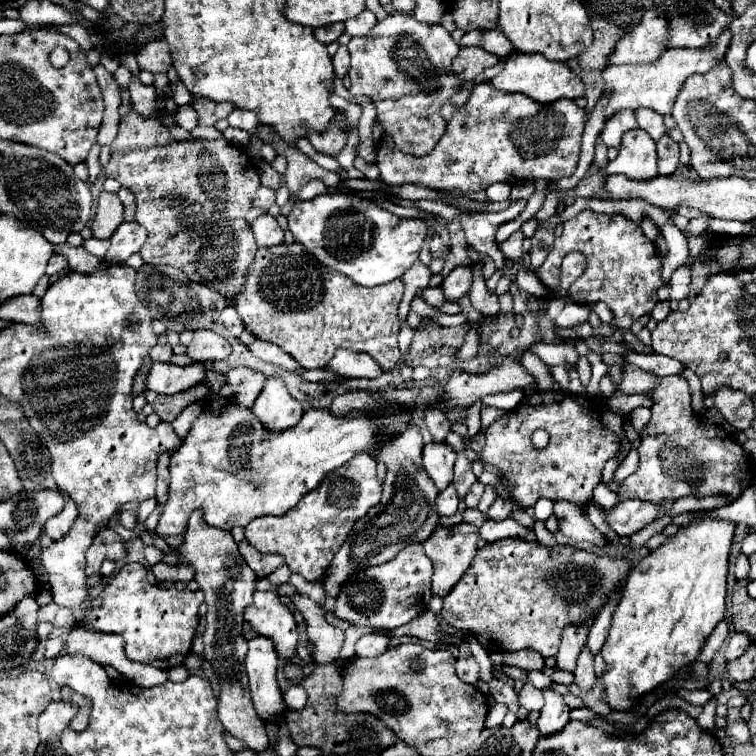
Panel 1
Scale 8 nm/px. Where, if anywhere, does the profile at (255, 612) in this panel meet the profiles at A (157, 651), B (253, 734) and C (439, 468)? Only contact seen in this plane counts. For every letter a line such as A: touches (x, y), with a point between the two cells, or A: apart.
A: apart
B: touches (249, 605)
C: apart

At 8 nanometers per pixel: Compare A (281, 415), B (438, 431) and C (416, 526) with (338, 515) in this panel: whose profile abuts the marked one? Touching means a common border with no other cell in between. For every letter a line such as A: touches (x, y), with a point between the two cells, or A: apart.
A: apart
B: apart
C: touches (356, 522)

